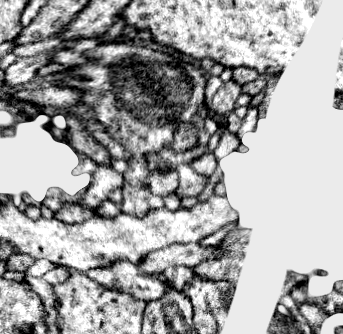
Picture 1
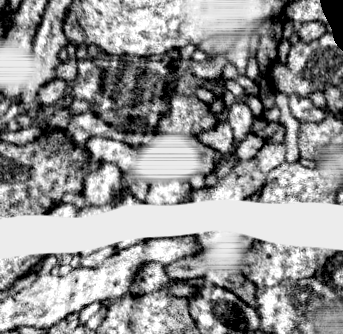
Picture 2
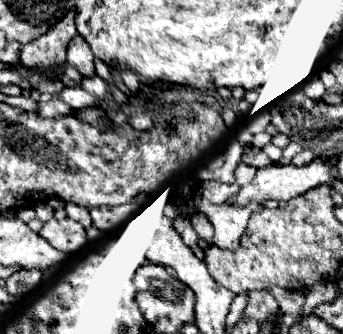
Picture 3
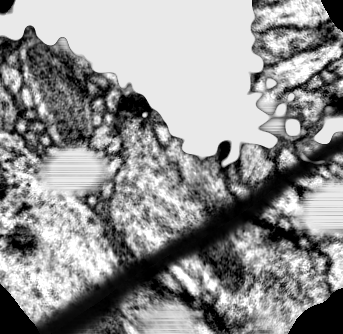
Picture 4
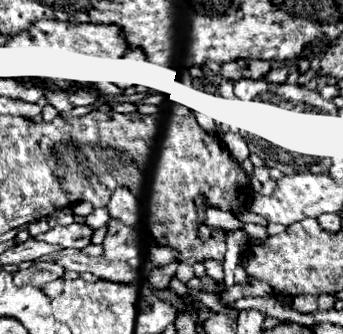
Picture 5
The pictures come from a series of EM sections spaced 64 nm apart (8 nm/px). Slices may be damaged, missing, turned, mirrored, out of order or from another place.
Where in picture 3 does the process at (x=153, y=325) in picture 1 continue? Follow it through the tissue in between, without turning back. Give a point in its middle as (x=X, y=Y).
(x=166, y=302)

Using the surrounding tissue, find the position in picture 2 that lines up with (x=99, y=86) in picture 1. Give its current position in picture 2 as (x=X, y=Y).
(x=89, y=97)

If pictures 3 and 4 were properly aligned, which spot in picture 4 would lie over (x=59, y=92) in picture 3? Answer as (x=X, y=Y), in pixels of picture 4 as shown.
(x=164, y=283)

